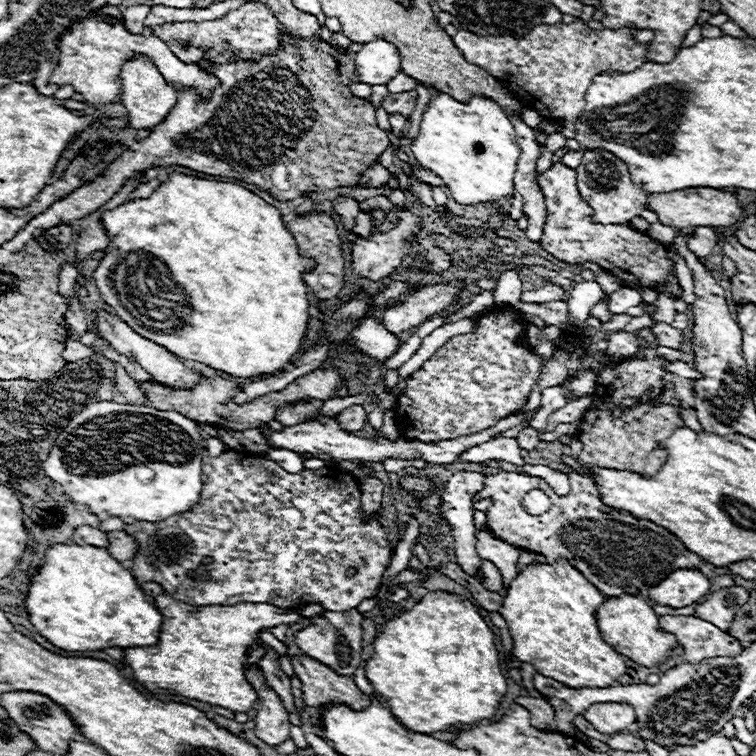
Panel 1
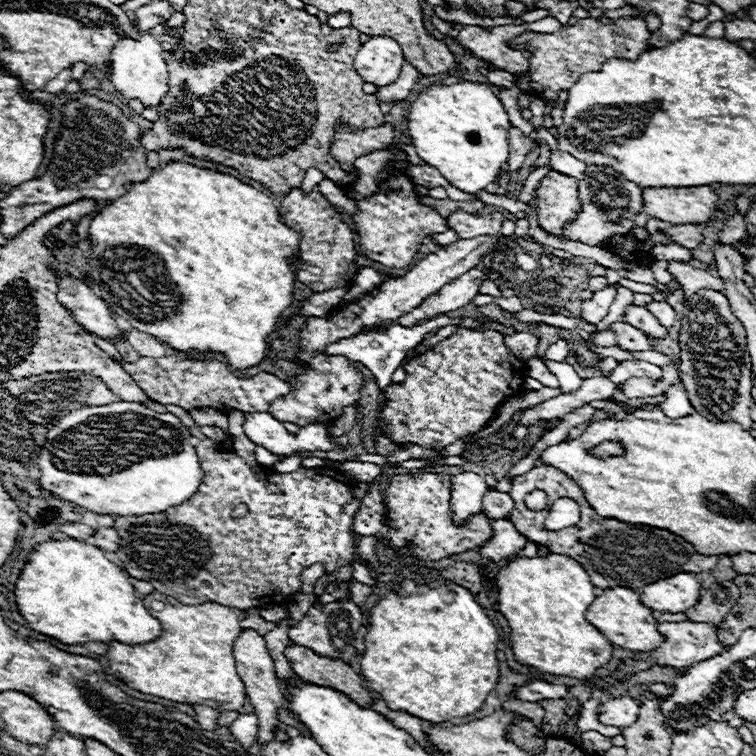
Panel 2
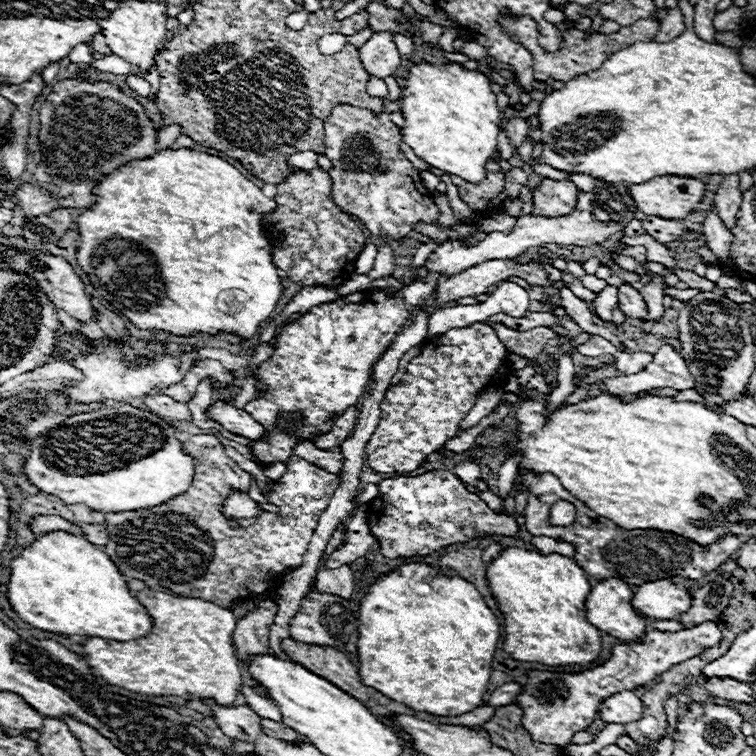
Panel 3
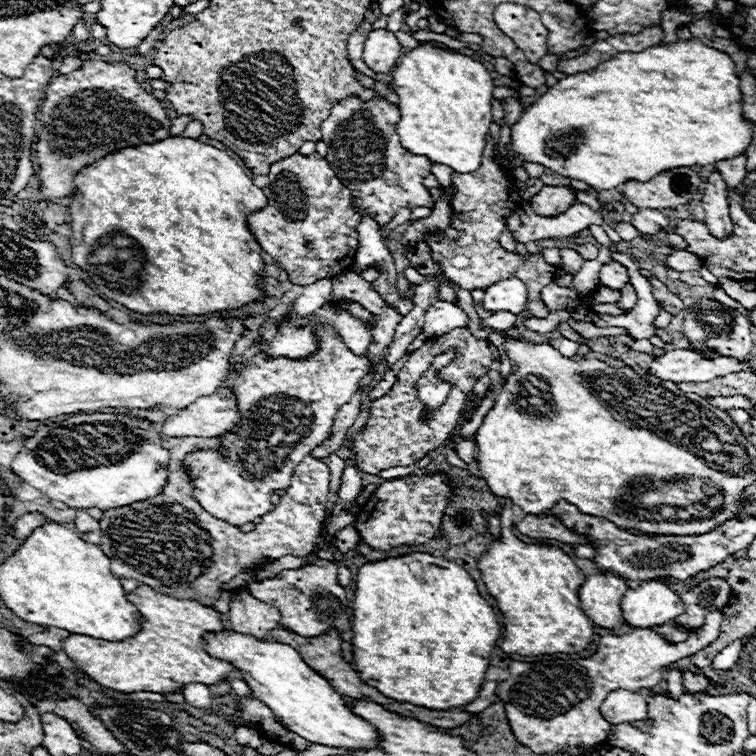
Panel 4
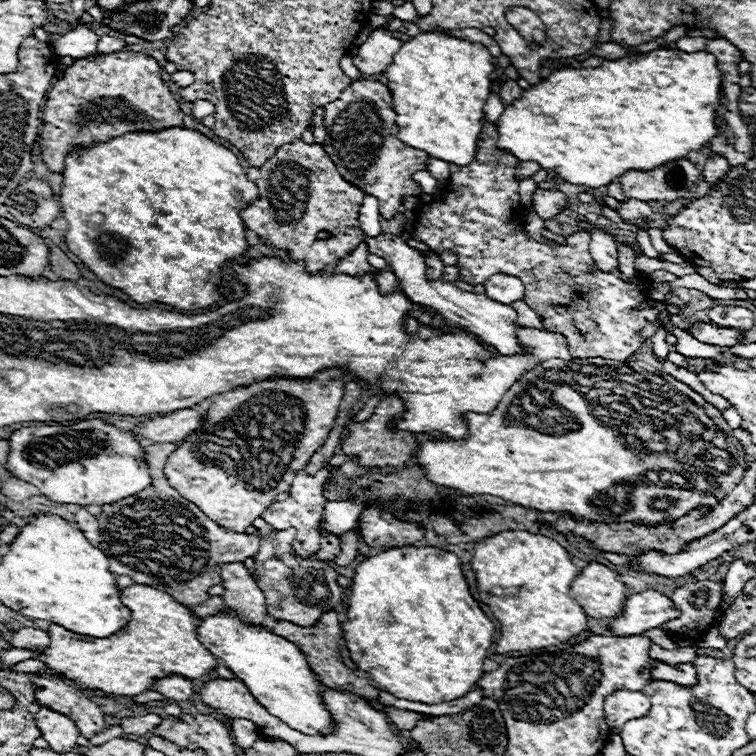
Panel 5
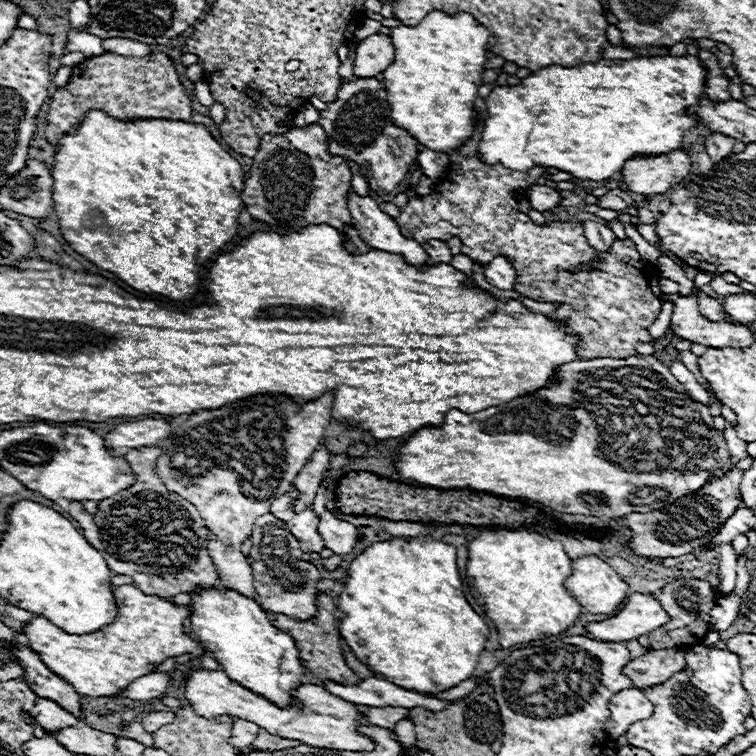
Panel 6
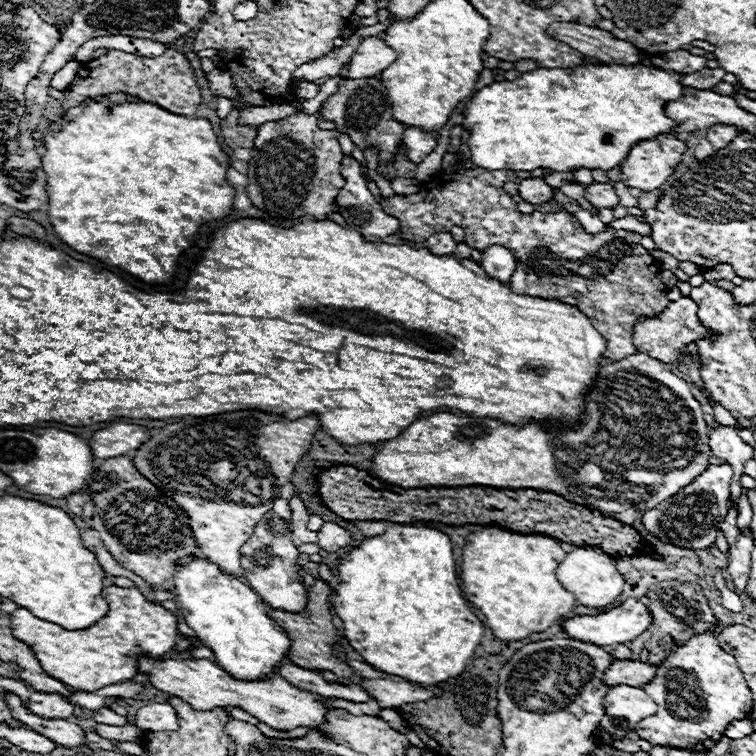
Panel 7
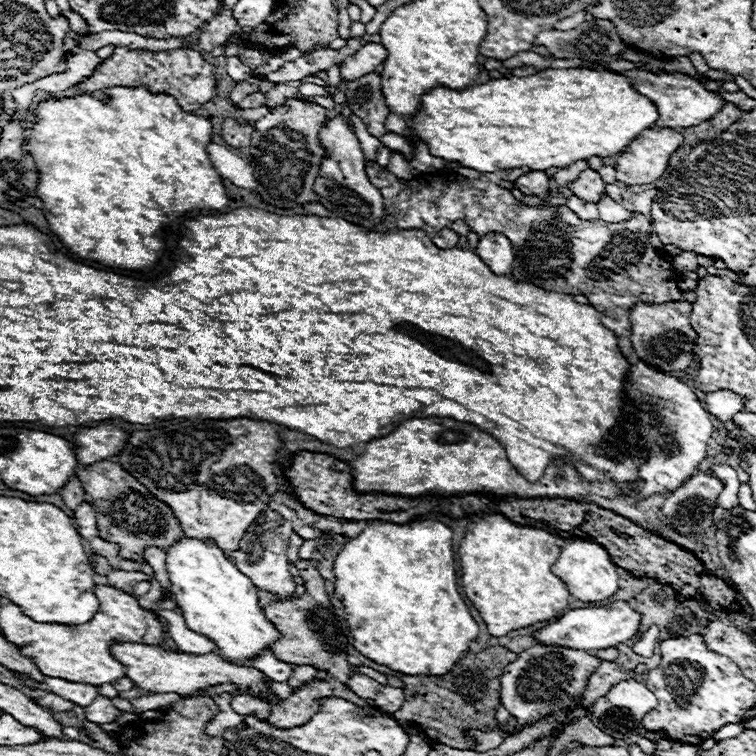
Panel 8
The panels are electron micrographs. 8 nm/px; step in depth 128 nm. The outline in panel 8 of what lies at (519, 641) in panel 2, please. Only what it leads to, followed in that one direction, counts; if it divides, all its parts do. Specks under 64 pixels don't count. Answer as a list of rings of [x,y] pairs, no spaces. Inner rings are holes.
[[[482,514],[468,526],[458,556],[464,592],[492,636],[560,618],[572,600],[564,582],[550,570],[560,556],[558,536],[550,532],[514,524],[500,514]]]

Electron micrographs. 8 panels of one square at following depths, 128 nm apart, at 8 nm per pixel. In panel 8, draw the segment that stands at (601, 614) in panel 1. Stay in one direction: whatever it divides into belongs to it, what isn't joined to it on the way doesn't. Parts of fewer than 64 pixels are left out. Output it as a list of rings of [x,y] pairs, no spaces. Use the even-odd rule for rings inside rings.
[[[570,538],[564,542],[558,560],[552,564],[552,572],[556,576],[560,576],[560,580],[564,580],[564,584],[568,586],[568,592],[582,602],[596,602],[596,600],[604,600],[610,598],[612,594],[616,594],[618,590],[618,572],[616,572],[616,564],[612,562],[610,554],[594,542],[586,542],[586,540],[576,540]]]

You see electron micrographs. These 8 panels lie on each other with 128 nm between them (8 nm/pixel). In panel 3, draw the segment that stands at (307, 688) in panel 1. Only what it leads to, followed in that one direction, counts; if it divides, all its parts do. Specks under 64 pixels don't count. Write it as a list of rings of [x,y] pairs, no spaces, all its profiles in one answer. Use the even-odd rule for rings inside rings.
[[[284,638],[284,640],[282,640],[282,650],[290,656],[290,660],[300,662],[304,668],[308,668],[308,670],[312,670],[314,674],[318,674],[318,676],[326,678],[328,682],[332,682],[334,686],[338,686],[338,688],[340,688],[340,690],[344,690],[346,694],[354,696],[354,698],[356,698],[356,700],[360,700],[362,704],[366,704],[366,702],[370,700],[370,710],[372,710],[372,712],[382,710],[384,706],[388,706],[388,704],[390,704],[390,698],[386,698],[384,694],[378,694],[376,690],[372,690],[372,688],[368,688],[368,686],[364,686],[364,684],[360,682],[356,666],[352,666],[352,664],[350,664],[348,656],[346,656],[342,650],[332,648],[332,646],[304,644],[304,642],[296,642],[296,640],[292,640],[292,638]]]

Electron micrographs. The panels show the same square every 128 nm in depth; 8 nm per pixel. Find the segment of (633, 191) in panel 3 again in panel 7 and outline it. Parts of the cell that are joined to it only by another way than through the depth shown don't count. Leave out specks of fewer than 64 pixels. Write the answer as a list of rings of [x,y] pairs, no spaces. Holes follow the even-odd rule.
[[[662,134],[652,140],[640,140],[620,164],[620,180],[638,190],[652,192],[660,188],[674,172],[686,144],[674,134]]]

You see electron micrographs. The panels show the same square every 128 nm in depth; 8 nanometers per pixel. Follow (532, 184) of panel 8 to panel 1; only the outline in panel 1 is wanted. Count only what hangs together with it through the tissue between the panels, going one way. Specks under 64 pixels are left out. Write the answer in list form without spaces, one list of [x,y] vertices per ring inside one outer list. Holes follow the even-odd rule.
[[[560,162],[552,164],[552,168],[538,178],[538,184],[546,202],[546,224],[544,236],[540,238],[540,246],[546,252],[568,264],[580,264],[586,260],[596,262],[628,286],[656,288],[662,280],[668,280],[670,286],[662,292],[668,296],[680,294],[672,262],[666,256],[666,248],[662,244],[654,242],[646,232],[630,228],[628,224],[592,224],[592,208],[588,208],[588,204],[584,204],[584,200],[580,198],[574,170],[566,168]]]

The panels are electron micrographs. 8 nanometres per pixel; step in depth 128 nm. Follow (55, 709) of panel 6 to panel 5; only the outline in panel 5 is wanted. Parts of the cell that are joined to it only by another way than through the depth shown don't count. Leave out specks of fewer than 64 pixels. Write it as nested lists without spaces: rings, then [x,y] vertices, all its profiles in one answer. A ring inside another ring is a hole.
[[[46,706],[36,712],[36,724],[48,746],[56,752],[70,752],[80,738],[76,724],[68,716]]]

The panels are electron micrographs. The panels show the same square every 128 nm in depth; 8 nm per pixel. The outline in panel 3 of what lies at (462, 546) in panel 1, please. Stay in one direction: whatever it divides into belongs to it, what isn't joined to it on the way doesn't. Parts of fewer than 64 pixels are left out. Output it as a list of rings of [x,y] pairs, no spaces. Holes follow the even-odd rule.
[[[460,460],[454,468],[454,472],[458,474],[458,478],[466,484],[476,484],[476,480],[480,478],[480,468],[474,460]]]

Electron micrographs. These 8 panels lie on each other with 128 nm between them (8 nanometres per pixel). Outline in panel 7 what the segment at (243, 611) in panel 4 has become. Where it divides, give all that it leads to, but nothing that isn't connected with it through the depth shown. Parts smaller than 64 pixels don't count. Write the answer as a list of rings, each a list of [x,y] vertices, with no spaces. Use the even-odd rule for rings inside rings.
[[[238,410],[204,418],[182,418],[160,428],[158,434],[154,430],[150,440],[132,454],[132,462],[146,480],[184,508],[202,554],[220,564],[224,572],[244,580],[240,546],[252,536],[260,518],[270,512],[266,502],[274,500],[278,488],[290,482],[296,462],[310,448],[316,432],[316,416],[294,422],[284,416]],[[232,474],[240,474],[244,480],[232,480]],[[258,498],[264,504],[258,504]]]

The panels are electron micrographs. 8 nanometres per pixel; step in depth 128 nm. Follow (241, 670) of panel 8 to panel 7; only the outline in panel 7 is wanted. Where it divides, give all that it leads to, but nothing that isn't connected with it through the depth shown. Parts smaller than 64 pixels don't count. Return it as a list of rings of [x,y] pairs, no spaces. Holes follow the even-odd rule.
[[[148,654],[138,658],[138,672],[148,674],[150,684],[170,696],[178,696],[186,700],[196,710],[212,710],[212,708],[228,708],[238,706],[244,712],[256,716],[260,722],[266,722],[274,730],[292,730],[296,726],[318,728],[326,720],[326,706],[318,702],[316,694],[300,692],[300,688],[292,688],[280,676],[274,678],[258,678],[258,680],[236,680],[232,678],[216,660],[160,660]]]

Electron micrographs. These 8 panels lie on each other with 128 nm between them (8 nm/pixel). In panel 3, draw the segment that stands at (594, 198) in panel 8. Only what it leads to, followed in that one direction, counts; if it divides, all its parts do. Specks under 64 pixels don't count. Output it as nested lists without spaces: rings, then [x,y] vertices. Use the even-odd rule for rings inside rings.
[[[646,216],[642,220],[642,226],[644,226],[646,234],[650,234],[660,244],[668,244],[668,242],[680,240],[680,236],[686,230],[682,222],[676,222],[676,220],[660,220],[660,216]]]

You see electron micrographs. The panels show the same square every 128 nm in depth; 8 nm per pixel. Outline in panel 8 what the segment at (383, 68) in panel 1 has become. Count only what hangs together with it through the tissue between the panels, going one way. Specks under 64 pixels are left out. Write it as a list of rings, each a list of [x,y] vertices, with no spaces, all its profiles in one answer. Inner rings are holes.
[[[370,42],[340,64],[340,78],[350,82],[364,74],[370,74],[386,60],[386,56],[388,56],[388,50],[382,44]]]

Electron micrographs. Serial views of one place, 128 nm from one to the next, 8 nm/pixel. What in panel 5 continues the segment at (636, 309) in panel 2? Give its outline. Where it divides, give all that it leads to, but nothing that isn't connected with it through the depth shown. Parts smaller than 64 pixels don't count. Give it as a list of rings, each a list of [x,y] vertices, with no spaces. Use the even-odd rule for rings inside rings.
[[[594,230],[590,234],[590,252],[600,270],[612,270],[618,266],[618,252],[614,236],[604,230]]]

